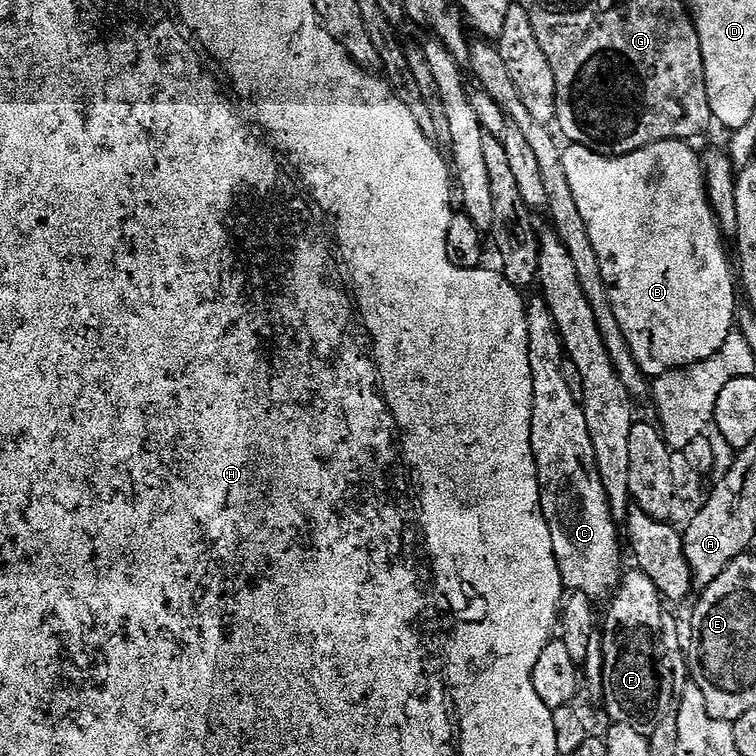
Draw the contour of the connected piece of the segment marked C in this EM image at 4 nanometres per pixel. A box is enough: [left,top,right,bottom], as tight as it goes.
[526,298,622,598]

